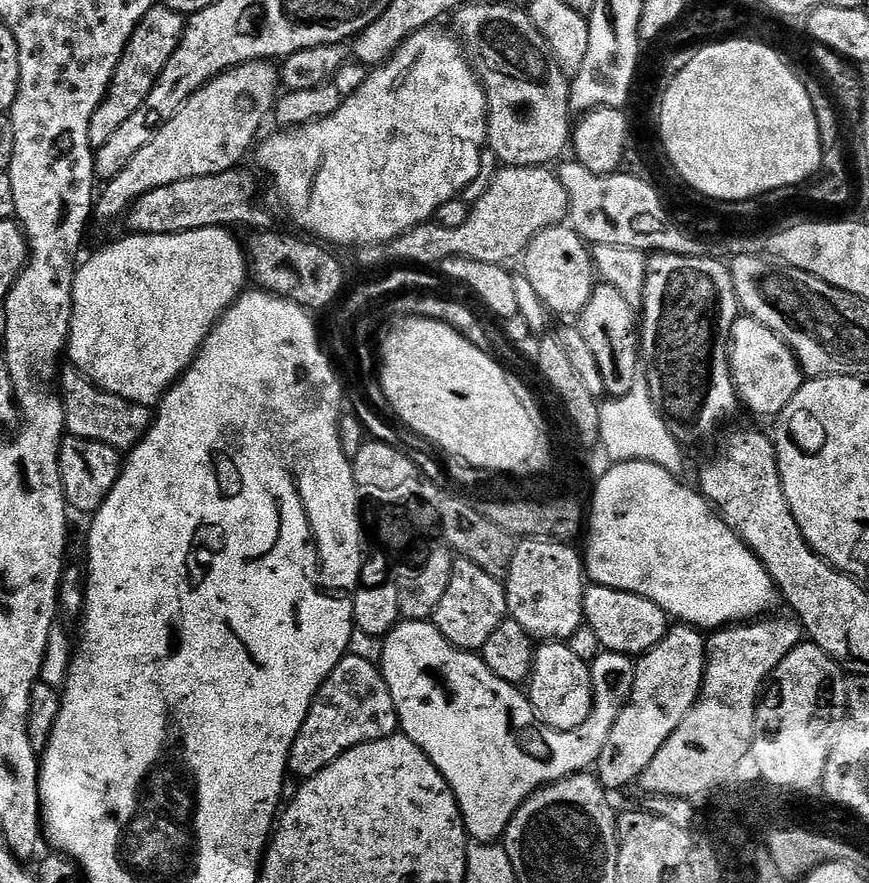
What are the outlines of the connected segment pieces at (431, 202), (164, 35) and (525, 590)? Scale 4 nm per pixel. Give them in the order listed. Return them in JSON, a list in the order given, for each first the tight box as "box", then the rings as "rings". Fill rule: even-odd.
[{"box":[255,26,486,246],"rings":[[[436,26],[419,28],[418,31],[400,41],[398,47],[385,59],[384,63],[373,67],[368,77],[352,96],[341,99],[338,110],[330,114],[324,120],[318,120],[315,124],[305,124],[298,128],[276,130],[273,136],[268,136],[264,141],[259,141],[255,149],[256,160],[260,168],[272,179],[272,188],[280,199],[282,207],[288,211],[288,216],[300,228],[305,228],[313,237],[321,241],[329,240],[332,244],[360,244],[359,246],[384,246],[401,236],[404,232],[411,232],[419,224],[427,224],[436,215],[436,210],[442,202],[457,199],[460,192],[467,184],[476,180],[480,172],[480,144],[486,140],[486,97],[484,85],[480,83],[473,65],[467,59],[460,57],[462,44],[455,35],[447,36],[439,32]]]},{"box":[88,6,185,150],"rings":[[[154,6],[138,22],[114,70],[108,92],[90,118],[88,141],[92,143],[93,149],[100,150],[106,147],[115,138],[116,131],[140,107],[148,104],[148,96],[152,87],[156,85],[156,79],[162,74],[166,62],[170,62],[170,54],[174,54],[174,50],[180,45],[185,23],[185,17],[181,13],[163,6]]]},{"box":[503,538,586,642],"rings":[[[524,538],[513,547],[512,560],[508,563],[506,579],[503,581],[504,593],[508,599],[508,616],[517,620],[529,636],[543,638],[545,641],[564,642],[575,634],[584,624],[584,589],[586,569],[579,551],[558,540],[543,538]]]}]

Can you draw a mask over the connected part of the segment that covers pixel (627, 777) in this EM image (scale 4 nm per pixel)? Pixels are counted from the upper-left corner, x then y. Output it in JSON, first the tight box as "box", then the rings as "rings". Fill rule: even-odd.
{"box":[594,622,705,790],"rings":[[[683,622],[669,627],[663,638],[635,661],[632,690],[594,765],[595,775],[605,790],[624,788],[647,773],[654,754],[696,705],[705,663],[705,637]]]}

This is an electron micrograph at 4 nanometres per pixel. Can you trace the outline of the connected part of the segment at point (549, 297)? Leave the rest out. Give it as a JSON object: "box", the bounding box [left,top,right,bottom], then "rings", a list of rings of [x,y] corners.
{"box":[522,227,594,313],"rings":[[[571,227],[543,228],[533,236],[522,253],[524,276],[532,287],[531,294],[549,313],[572,312],[583,309],[594,291],[594,265],[591,251]]]}

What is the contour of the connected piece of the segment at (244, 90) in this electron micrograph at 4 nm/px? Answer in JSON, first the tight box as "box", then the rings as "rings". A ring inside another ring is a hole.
{"box":[94,60,278,220],"rings":[[[250,60],[221,72],[198,89],[177,112],[161,123],[164,125],[153,134],[152,140],[146,141],[125,162],[124,169],[105,186],[104,193],[101,196],[99,193],[94,204],[95,215],[104,220],[123,217],[139,196],[158,190],[158,186],[233,171],[239,165],[236,163],[247,154],[248,147],[249,152],[253,147],[260,123],[267,116],[269,119],[273,111],[278,96],[278,68],[272,64],[275,63],[268,60]]]}

